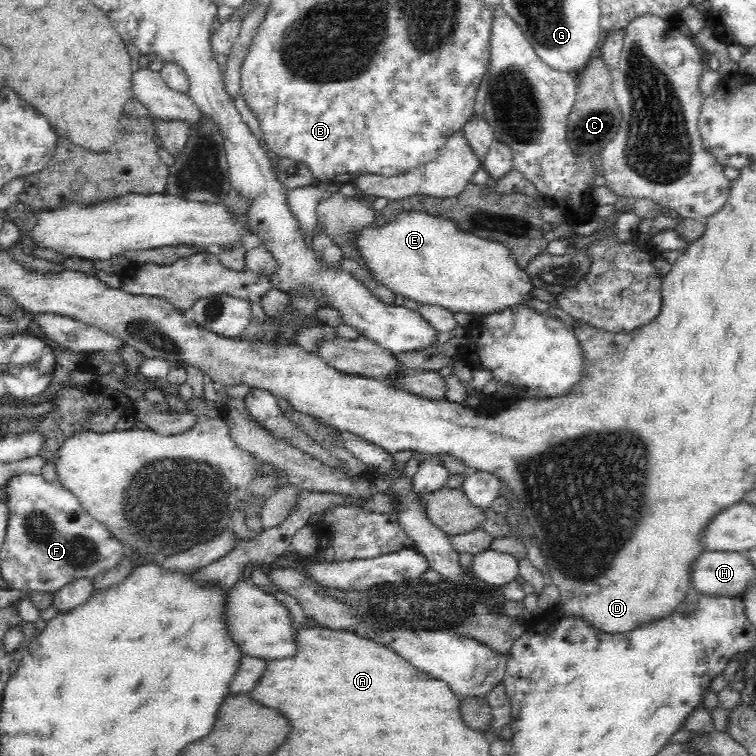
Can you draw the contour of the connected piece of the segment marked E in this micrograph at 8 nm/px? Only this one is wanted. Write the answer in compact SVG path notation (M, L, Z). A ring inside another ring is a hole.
M402 210L384 224L376 226L370 223L356 229L351 234L351 244L372 278L394 294L415 300L419 305L441 306L452 313L466 313L477 317L501 312L504 308L514 308L514 305L527 304L533 298L534 287L530 285L528 274L518 267L504 244L468 234L460 230L454 220L442 216L432 216L420 210Z

